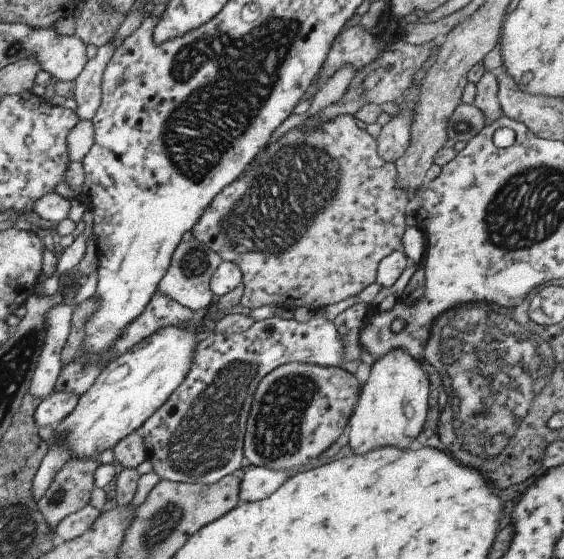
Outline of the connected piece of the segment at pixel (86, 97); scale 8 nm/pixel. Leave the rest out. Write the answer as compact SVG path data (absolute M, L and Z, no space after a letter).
M111 37L107 44L99 46L96 54L85 62L73 81L72 99L76 105L73 113L79 120L90 120L100 104L102 73L116 48L113 43L114 39Z

